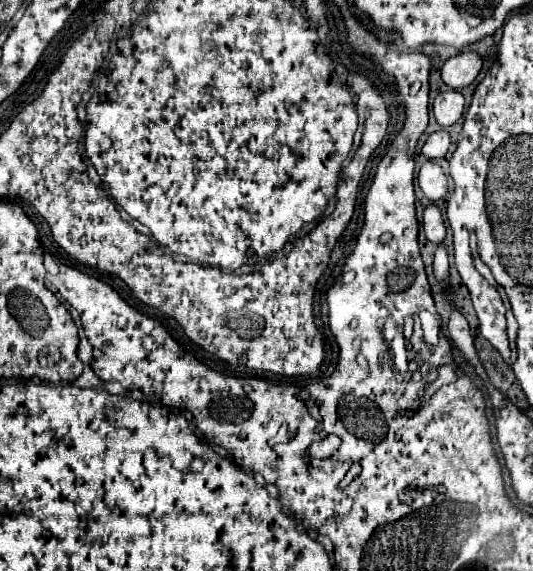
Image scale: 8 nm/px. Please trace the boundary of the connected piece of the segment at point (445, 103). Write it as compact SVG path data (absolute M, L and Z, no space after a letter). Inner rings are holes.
M455 90L439 93L433 103L433 115L439 125L443 127L453 125L463 115L463 95Z

